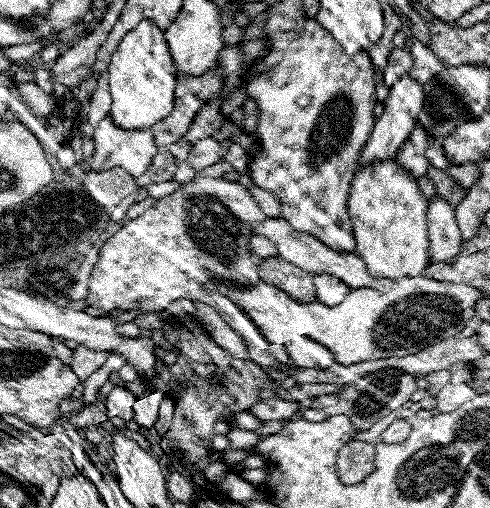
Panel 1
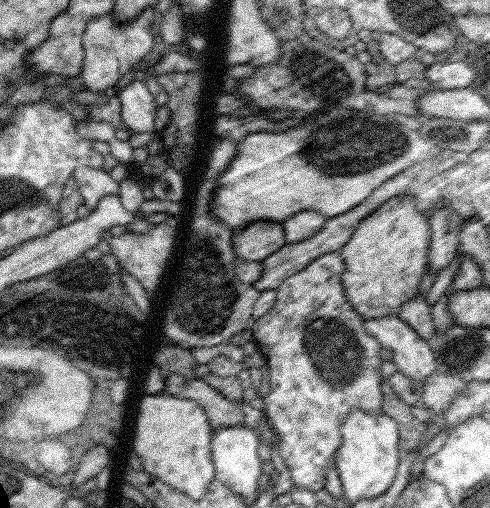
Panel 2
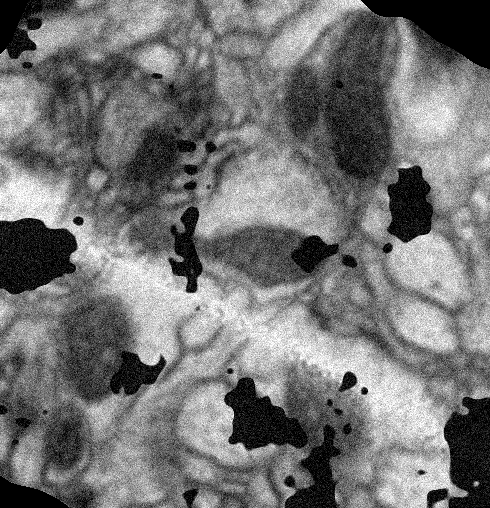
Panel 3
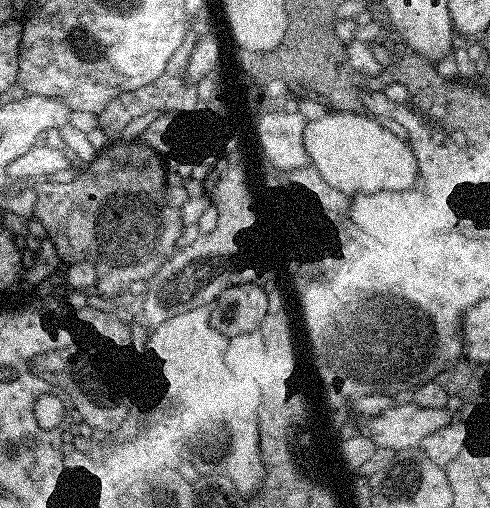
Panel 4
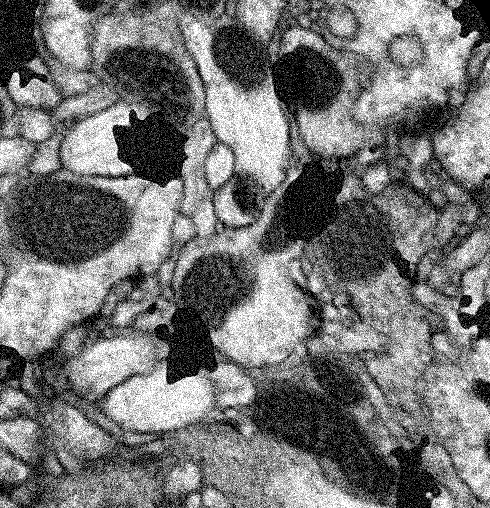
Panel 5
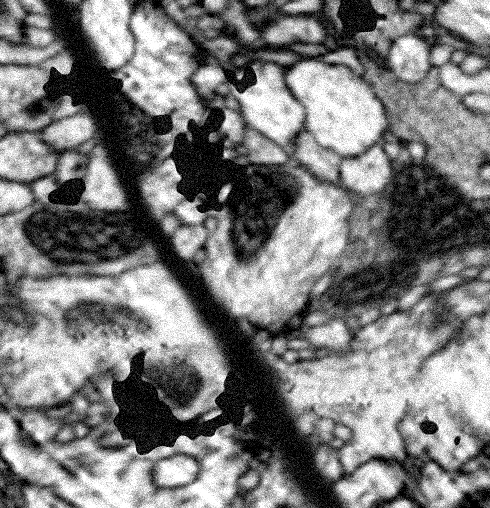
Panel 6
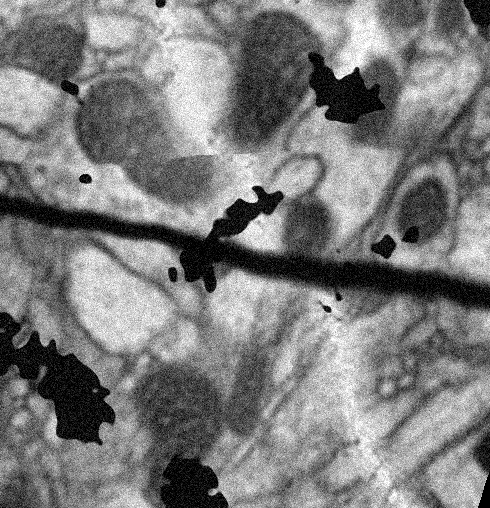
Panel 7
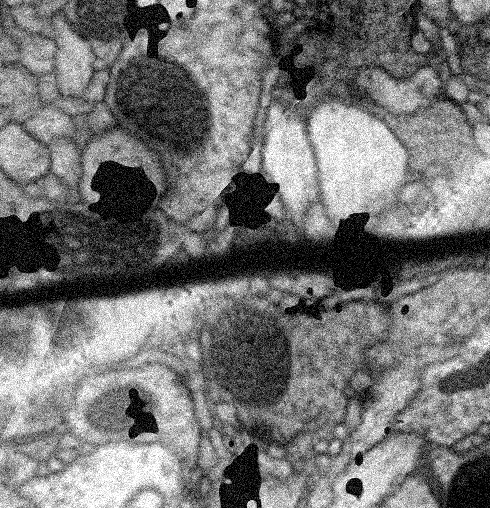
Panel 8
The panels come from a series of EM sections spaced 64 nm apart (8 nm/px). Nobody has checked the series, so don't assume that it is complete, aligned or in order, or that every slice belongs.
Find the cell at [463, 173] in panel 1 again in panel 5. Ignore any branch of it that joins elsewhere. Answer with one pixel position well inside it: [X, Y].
[70, 83]

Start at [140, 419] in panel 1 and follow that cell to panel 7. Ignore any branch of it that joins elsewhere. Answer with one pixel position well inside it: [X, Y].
[445, 367]

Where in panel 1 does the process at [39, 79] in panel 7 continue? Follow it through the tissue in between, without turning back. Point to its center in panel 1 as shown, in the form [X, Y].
[349, 7]

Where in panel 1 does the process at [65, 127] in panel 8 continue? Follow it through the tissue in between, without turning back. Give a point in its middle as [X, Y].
[413, 155]

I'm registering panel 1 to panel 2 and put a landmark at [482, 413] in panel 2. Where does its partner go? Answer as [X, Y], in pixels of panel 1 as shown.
[458, 24]

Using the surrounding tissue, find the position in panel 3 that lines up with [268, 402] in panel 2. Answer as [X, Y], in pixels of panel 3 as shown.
[366, 341]

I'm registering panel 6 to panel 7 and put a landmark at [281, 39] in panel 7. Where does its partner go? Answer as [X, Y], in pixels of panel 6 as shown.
[52, 231]

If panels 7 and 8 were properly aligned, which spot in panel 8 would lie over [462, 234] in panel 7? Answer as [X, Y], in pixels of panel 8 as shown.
[135, 452]

